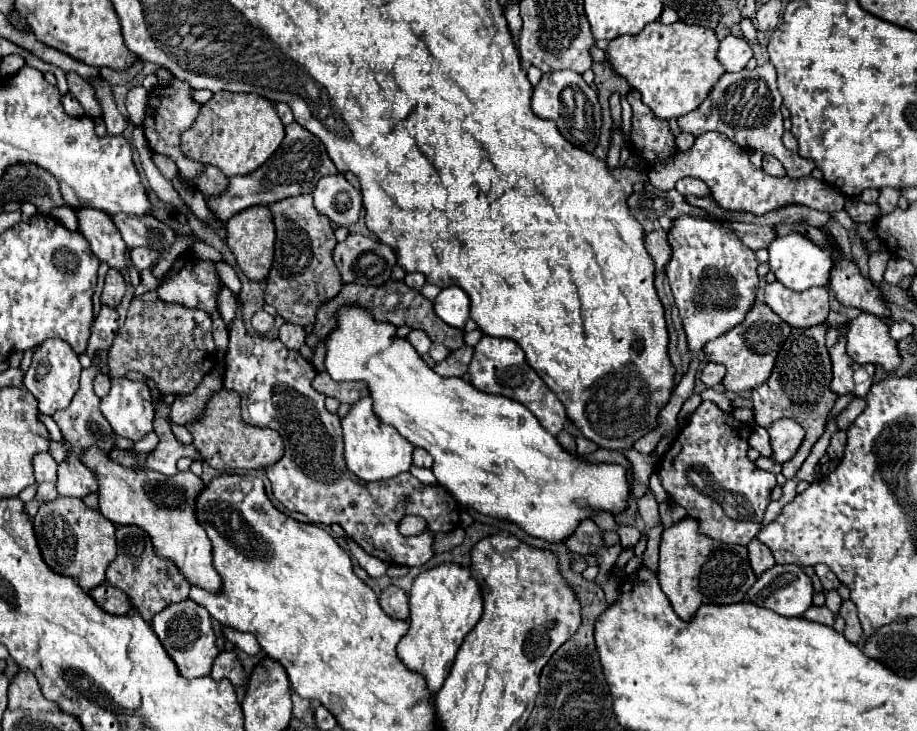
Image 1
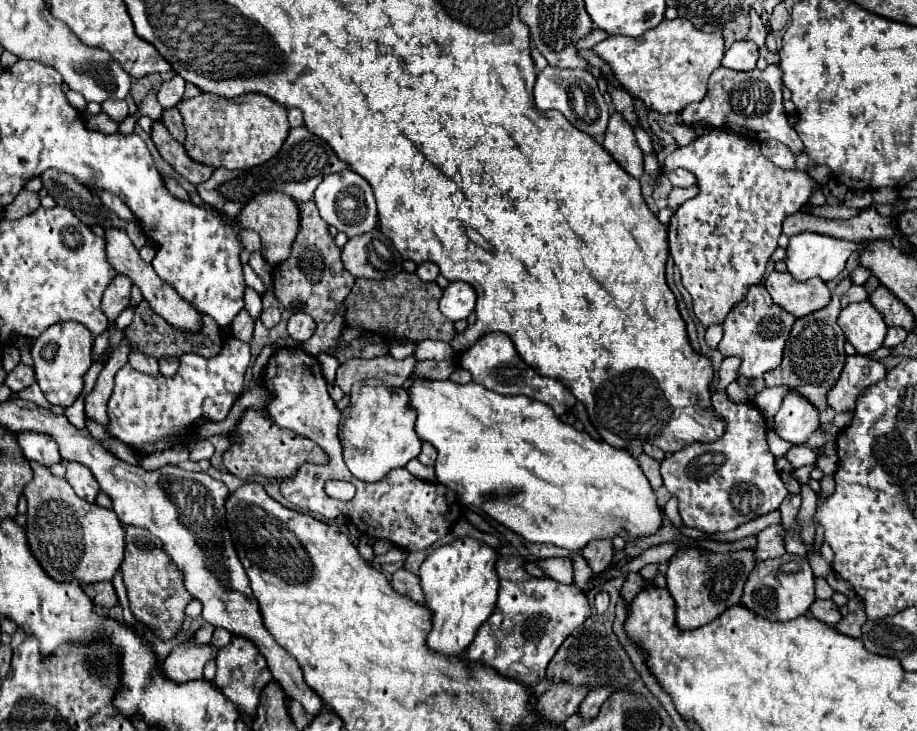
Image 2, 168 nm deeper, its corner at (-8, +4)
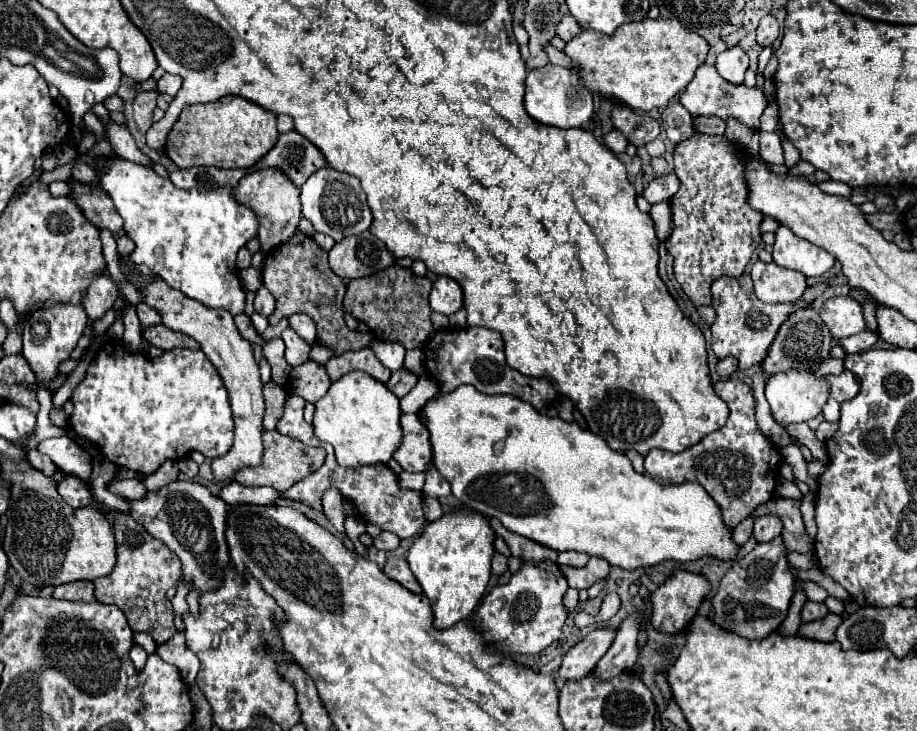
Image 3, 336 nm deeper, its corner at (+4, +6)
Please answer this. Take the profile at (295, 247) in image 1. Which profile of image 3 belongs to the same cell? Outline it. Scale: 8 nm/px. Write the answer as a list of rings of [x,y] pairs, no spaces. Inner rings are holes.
[[[297,231],[285,245],[277,251],[273,249],[265,257],[263,265],[263,285],[273,293],[277,305],[269,323],[279,321],[279,317],[289,317],[293,313],[309,315],[317,325],[317,343],[329,347],[333,355],[343,355],[347,351],[359,351],[371,345],[371,335],[353,333],[343,321],[343,295],[345,283],[335,275],[327,263],[327,251],[323,251],[311,237]]]

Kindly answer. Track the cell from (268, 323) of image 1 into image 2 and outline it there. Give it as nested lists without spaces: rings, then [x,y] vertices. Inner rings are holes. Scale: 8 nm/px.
[[[269,307],[261,313],[261,323],[267,327],[267,329],[273,329],[277,323],[281,321],[281,311],[277,307]]]

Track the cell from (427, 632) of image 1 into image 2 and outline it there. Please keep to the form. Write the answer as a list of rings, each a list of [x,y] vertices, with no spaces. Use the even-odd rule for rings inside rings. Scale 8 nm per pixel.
[[[463,537],[463,539],[455,539],[435,551],[431,551],[427,555],[427,559],[421,563],[419,577],[421,577],[423,591],[425,591],[425,607],[433,611],[433,629],[429,631],[429,637],[427,637],[427,645],[433,651],[445,653],[445,655],[463,653],[471,645],[479,625],[483,621],[487,621],[487,617],[495,611],[497,589],[499,589],[499,577],[495,573],[497,559],[499,559],[497,551],[493,547],[489,547],[487,543],[483,543],[479,539]]]

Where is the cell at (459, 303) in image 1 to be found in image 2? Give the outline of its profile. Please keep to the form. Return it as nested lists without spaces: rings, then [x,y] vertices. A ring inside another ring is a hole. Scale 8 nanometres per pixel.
[[[453,281],[443,291],[443,297],[439,301],[439,309],[449,321],[467,319],[469,313],[473,313],[473,309],[475,309],[475,299],[477,299],[475,289],[469,283]]]

